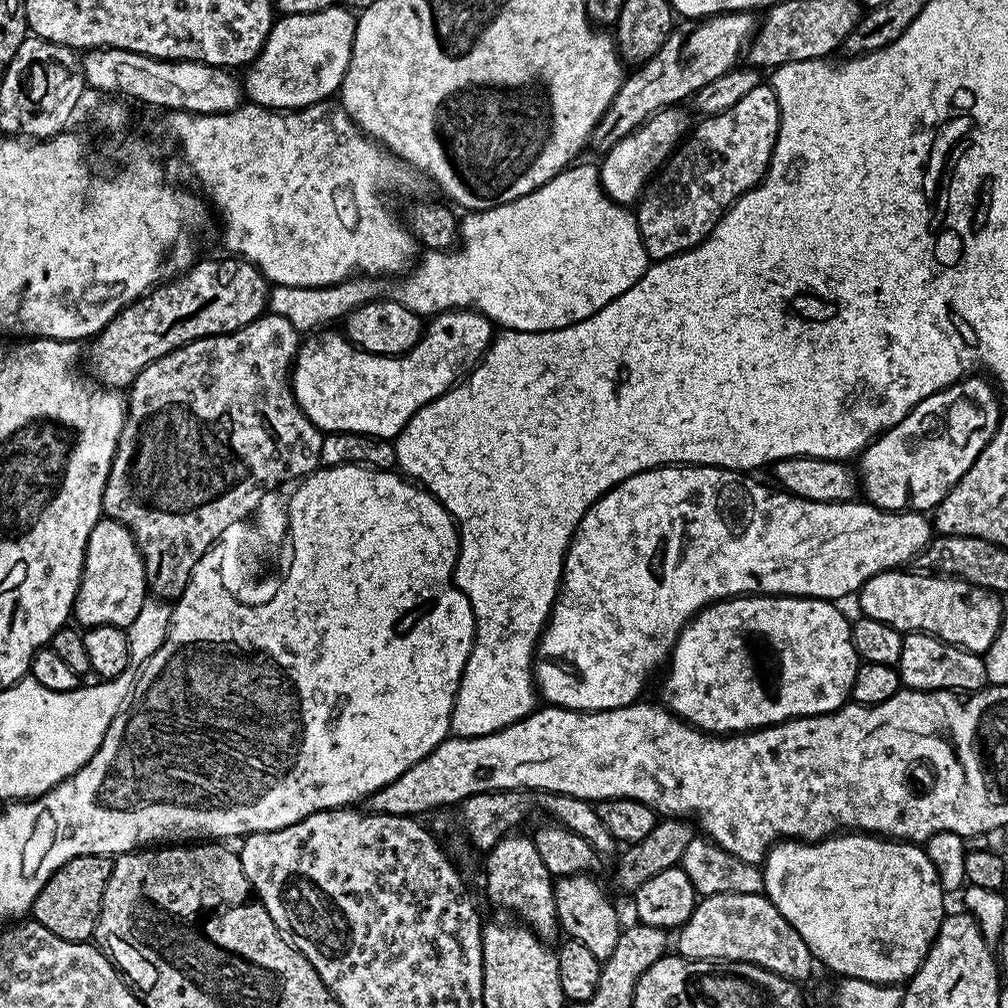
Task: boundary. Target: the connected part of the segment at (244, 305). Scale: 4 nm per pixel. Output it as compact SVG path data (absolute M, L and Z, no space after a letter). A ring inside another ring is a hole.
M232 254L225 257L225 260L201 259L187 272L157 284L152 291L140 296L132 304L125 304L120 313L102 331L96 333L91 341L92 349L89 352L87 349L87 363L88 360L92 363L91 375L109 388L127 389L147 364L178 350L183 344L200 340L204 336L221 336L224 332L236 332L248 324L253 324L259 316L265 315L270 281L250 261L241 260Z

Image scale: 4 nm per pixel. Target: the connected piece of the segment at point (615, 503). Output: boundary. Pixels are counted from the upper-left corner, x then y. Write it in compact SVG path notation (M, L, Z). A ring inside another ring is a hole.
M669 466L667 468L651 468L645 472L634 474L630 478L626 478L626 482L622 482L618 486L614 486L603 496L598 498L590 507L588 513L580 518L580 524L576 528L576 532L572 535L572 543L568 546L568 553L564 555L564 574L560 578L560 590L556 593L556 600L552 603L552 613L548 615L548 622L544 626L544 631L540 633L540 643L538 645L538 655L534 660L534 683L538 689L539 695L544 696L549 705L558 708L569 708L575 712L605 712L611 708L625 708L628 704L637 703L641 699L640 691L644 688L644 683L648 680L648 675L659 666L663 665L665 661L672 655L672 647L676 644L677 638L680 636L680 631L688 625L689 620L695 618L702 609L708 607L709 604L715 604L718 600L730 600L733 596L746 596L755 594L757 596L802 596L814 600L827 600L829 602L840 602L843 596L859 593L860 587L864 585L871 576L877 576L879 572L886 572L889 570L900 570L908 564L911 560L915 561L923 552L924 547L929 544L934 536L934 528L930 523L929 517L923 512L913 512L905 510L903 512L887 512L881 508L875 508L873 504L867 502L859 502L855 499L844 501L842 504L835 504L834 502L810 502L806 498L798 498L791 496L790 493L783 490L775 490L771 492L764 484L759 484L755 480L755 475L745 474L742 472L731 472L728 468L702 468L699 466Z

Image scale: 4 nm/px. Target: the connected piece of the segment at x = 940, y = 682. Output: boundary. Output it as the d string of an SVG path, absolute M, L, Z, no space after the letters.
M909 632L902 642L902 658L898 665L900 682L913 692L955 692L971 694L988 684L983 655L968 652L956 644L947 644L926 632Z

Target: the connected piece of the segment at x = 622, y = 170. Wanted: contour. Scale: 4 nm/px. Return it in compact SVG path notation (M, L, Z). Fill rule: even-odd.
M680 106L662 109L658 114L651 116L643 126L634 129L626 138L619 140L609 152L603 153L604 165L602 163L599 165L598 175L604 191L611 199L623 206L639 201L645 184L656 175L658 170L663 169L664 161L680 147L690 131L688 116L683 112L684 110Z

